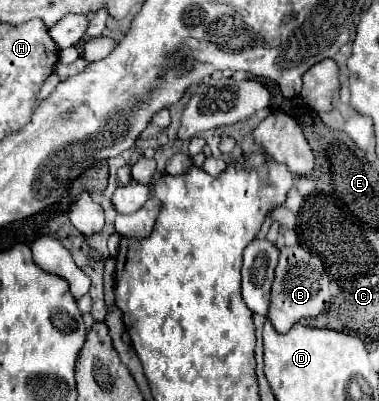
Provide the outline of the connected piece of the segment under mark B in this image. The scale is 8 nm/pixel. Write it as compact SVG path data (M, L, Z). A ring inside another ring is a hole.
M283 247L279 255L279 265L275 269L275 281L271 291L271 307L269 307L269 321L279 333L287 333L295 323L307 317L317 317L323 313L331 301L329 277L325 273L323 261L305 251L303 247Z

